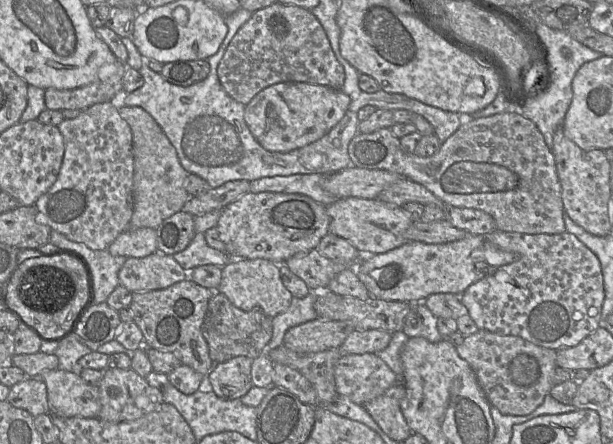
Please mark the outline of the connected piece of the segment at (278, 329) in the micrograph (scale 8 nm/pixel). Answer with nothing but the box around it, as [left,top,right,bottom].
[266,291,317,352]

